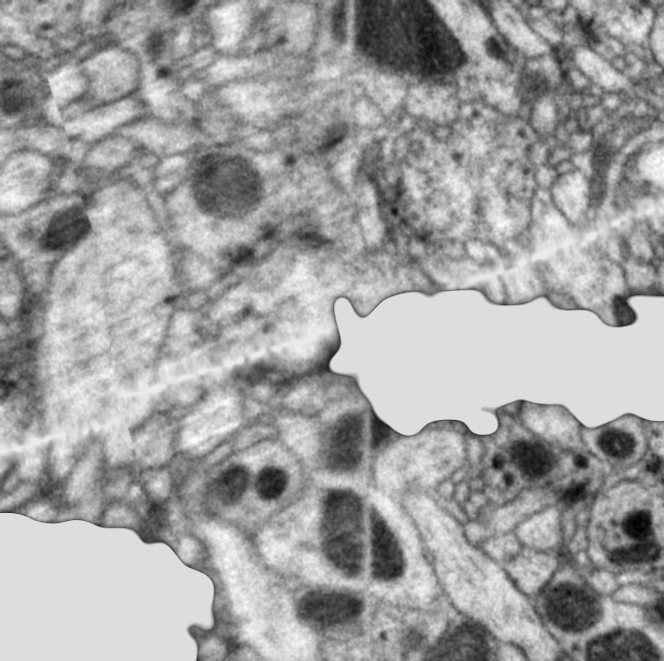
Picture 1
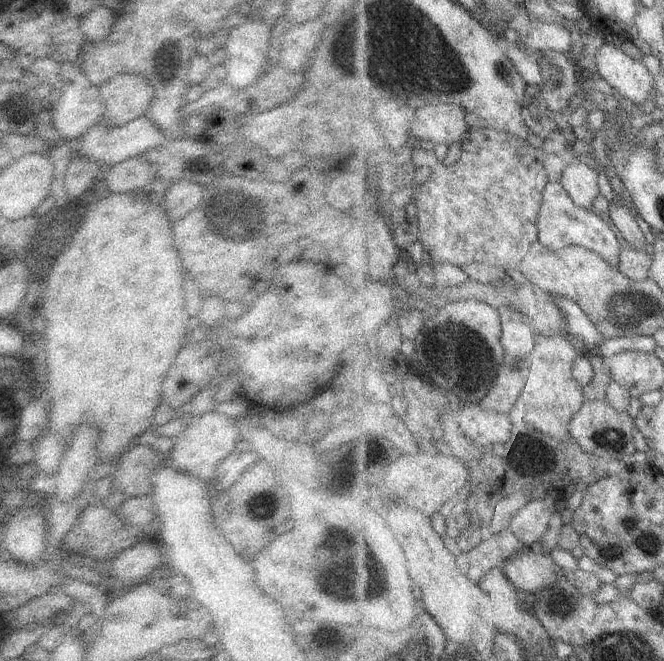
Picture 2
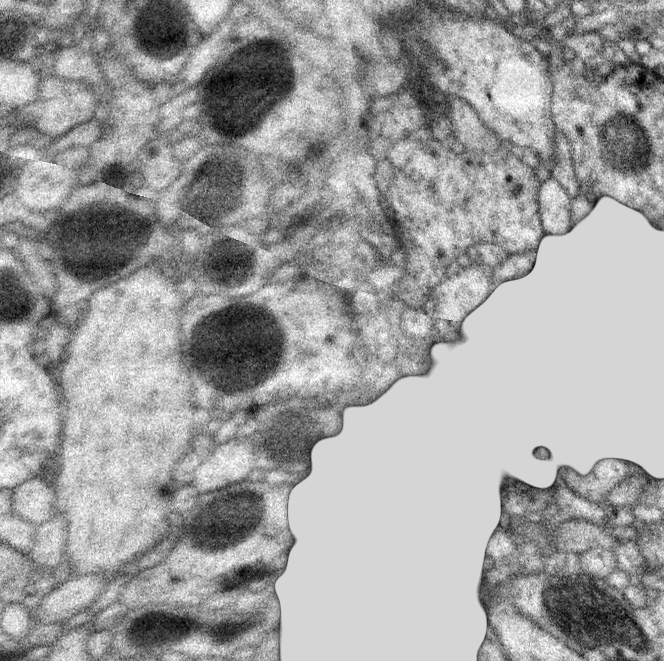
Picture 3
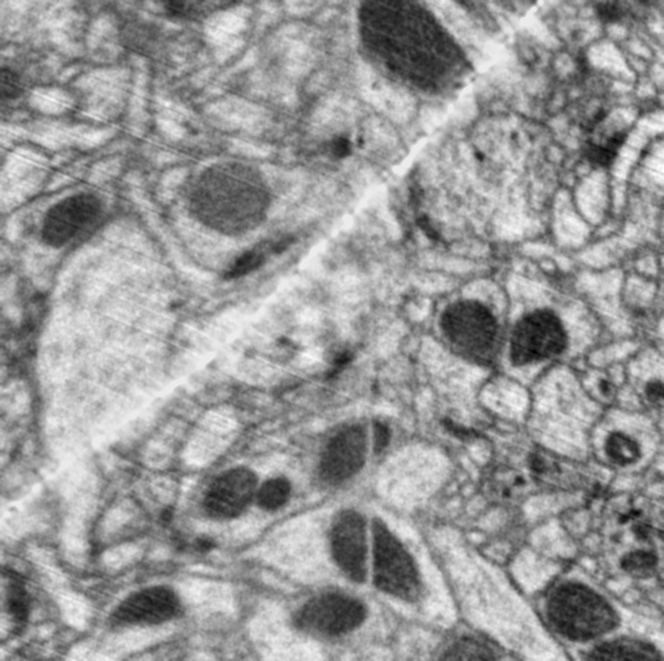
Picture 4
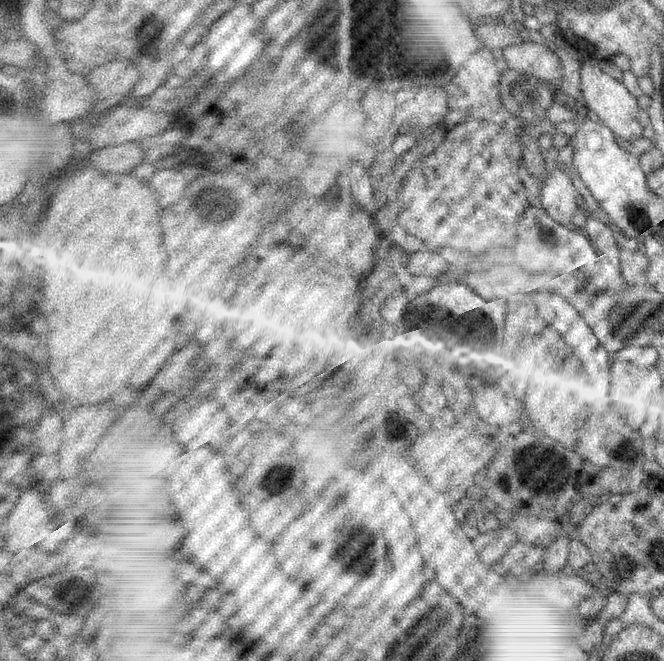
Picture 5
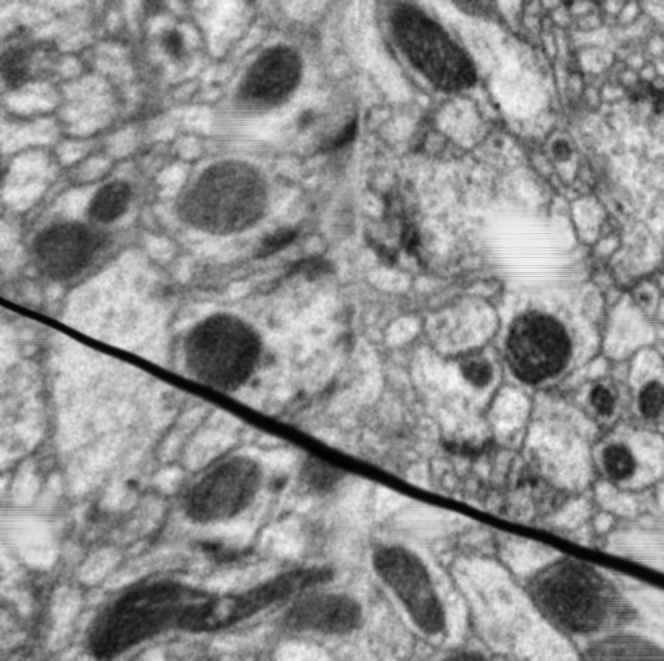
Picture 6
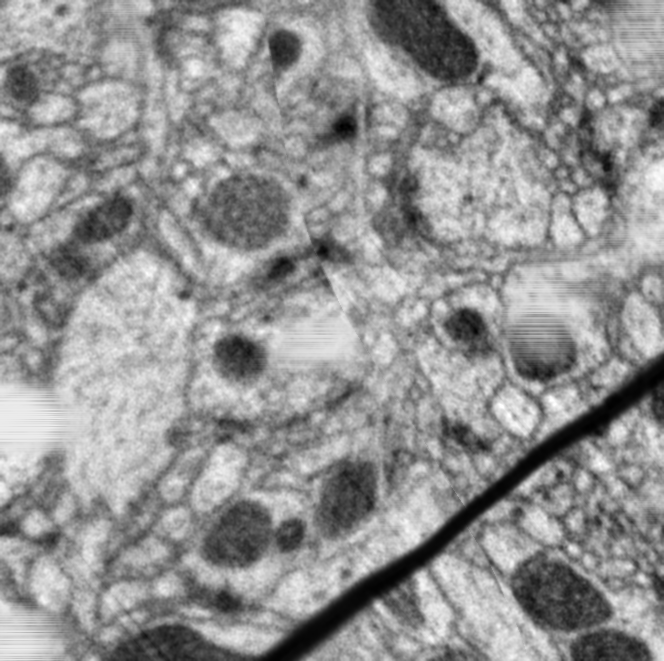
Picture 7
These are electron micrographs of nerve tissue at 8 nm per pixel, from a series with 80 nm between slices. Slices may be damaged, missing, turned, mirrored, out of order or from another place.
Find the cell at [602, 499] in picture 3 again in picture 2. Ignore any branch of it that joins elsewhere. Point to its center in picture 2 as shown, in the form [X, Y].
[547, 398]

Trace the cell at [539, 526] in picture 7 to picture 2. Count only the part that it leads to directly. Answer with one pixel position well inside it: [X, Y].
[531, 524]

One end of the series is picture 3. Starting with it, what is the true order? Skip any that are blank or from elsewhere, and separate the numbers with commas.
3, 6, 7, 4, 1, 2, 5

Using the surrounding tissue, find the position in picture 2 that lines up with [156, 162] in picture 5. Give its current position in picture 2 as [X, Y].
[173, 176]

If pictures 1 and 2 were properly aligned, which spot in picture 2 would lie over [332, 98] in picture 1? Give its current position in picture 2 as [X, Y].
[343, 122]

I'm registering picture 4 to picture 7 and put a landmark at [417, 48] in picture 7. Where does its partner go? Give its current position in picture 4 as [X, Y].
[411, 63]

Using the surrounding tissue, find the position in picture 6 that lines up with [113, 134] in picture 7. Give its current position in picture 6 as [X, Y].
[102, 124]

